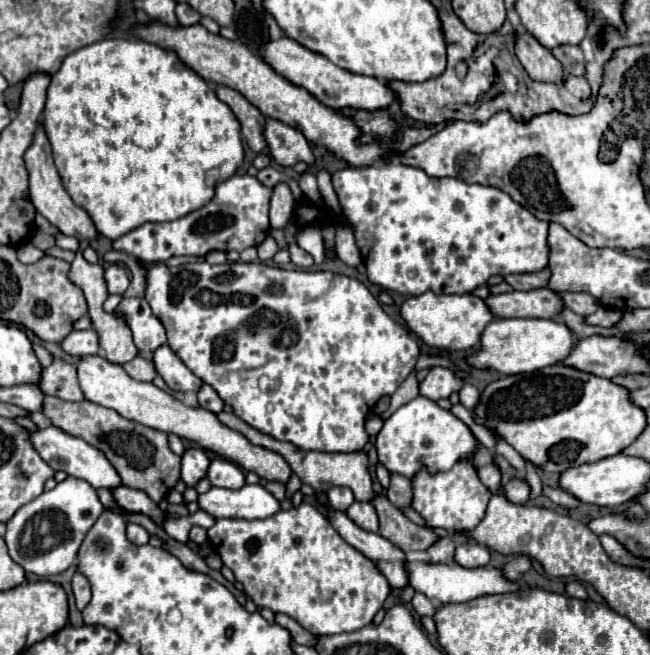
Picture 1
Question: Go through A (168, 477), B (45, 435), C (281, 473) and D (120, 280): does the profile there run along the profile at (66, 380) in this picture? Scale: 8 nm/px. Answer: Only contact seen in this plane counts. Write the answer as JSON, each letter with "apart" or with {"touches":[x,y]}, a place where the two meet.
{"A":{"touches":[63,398]},"B":"apart","C":{"touches":[79,383]},"D":"apart"}

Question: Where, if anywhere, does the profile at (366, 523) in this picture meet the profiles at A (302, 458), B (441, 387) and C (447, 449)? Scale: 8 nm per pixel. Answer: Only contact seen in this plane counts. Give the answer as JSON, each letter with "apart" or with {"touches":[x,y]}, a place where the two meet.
{"A":{"touches":[362,501]},"B":"apart","C":"apart"}

